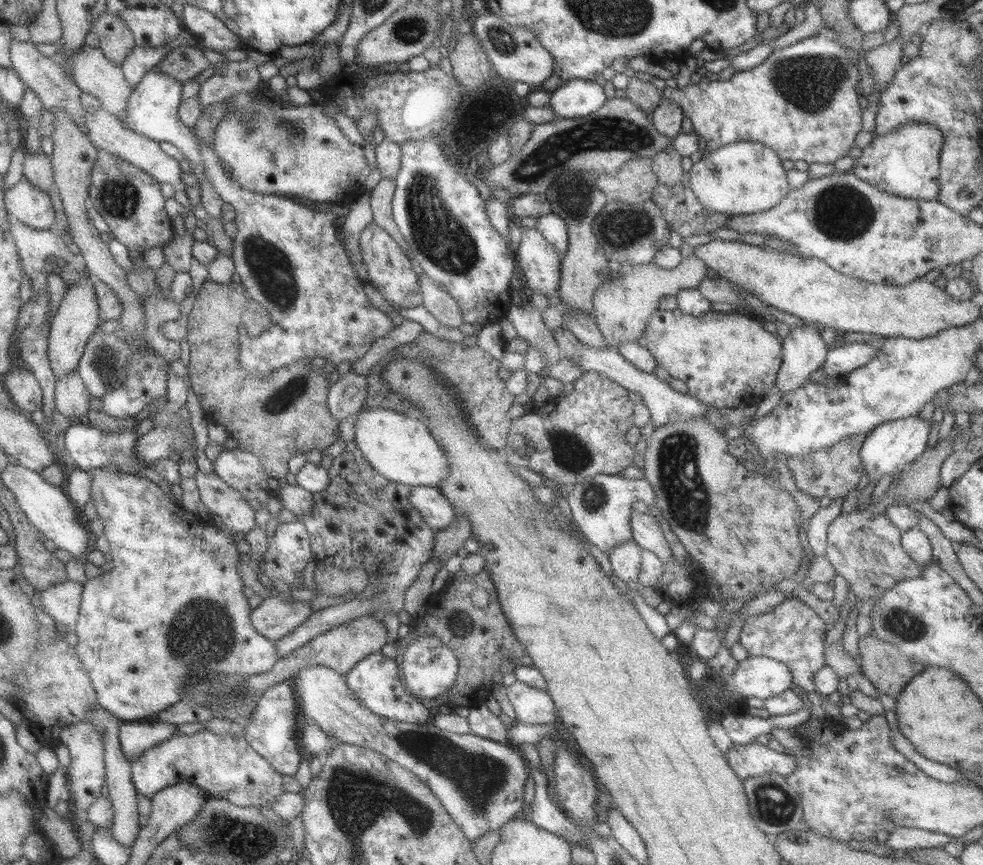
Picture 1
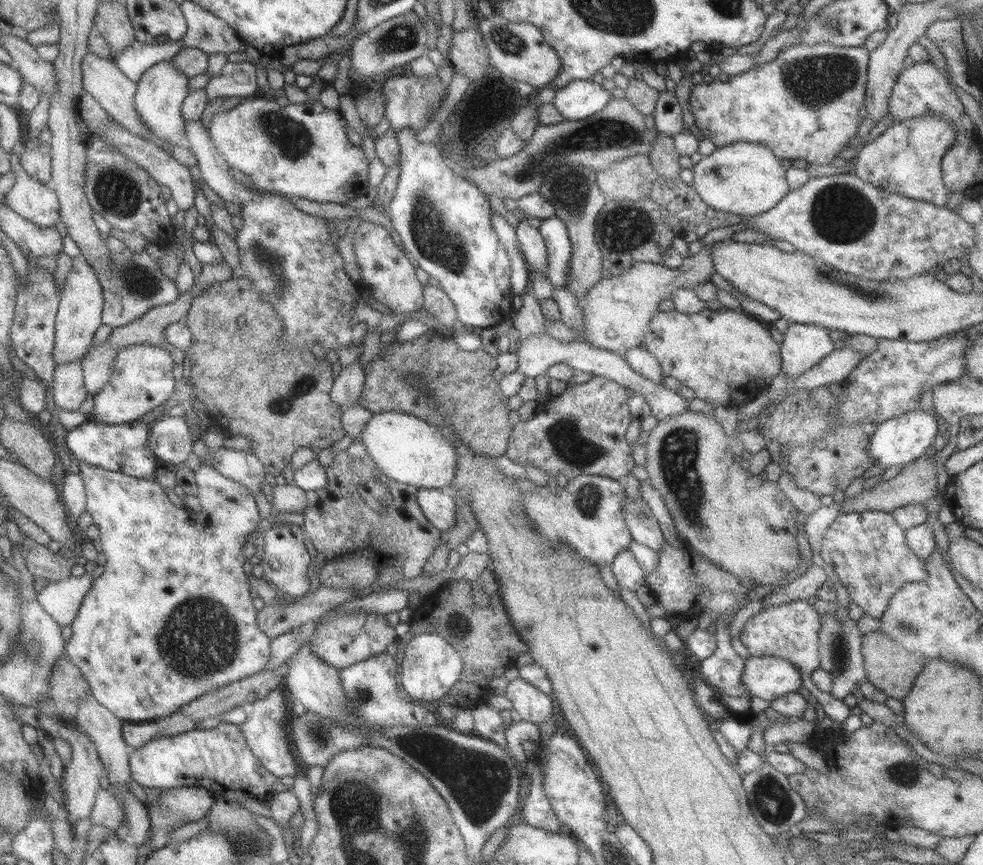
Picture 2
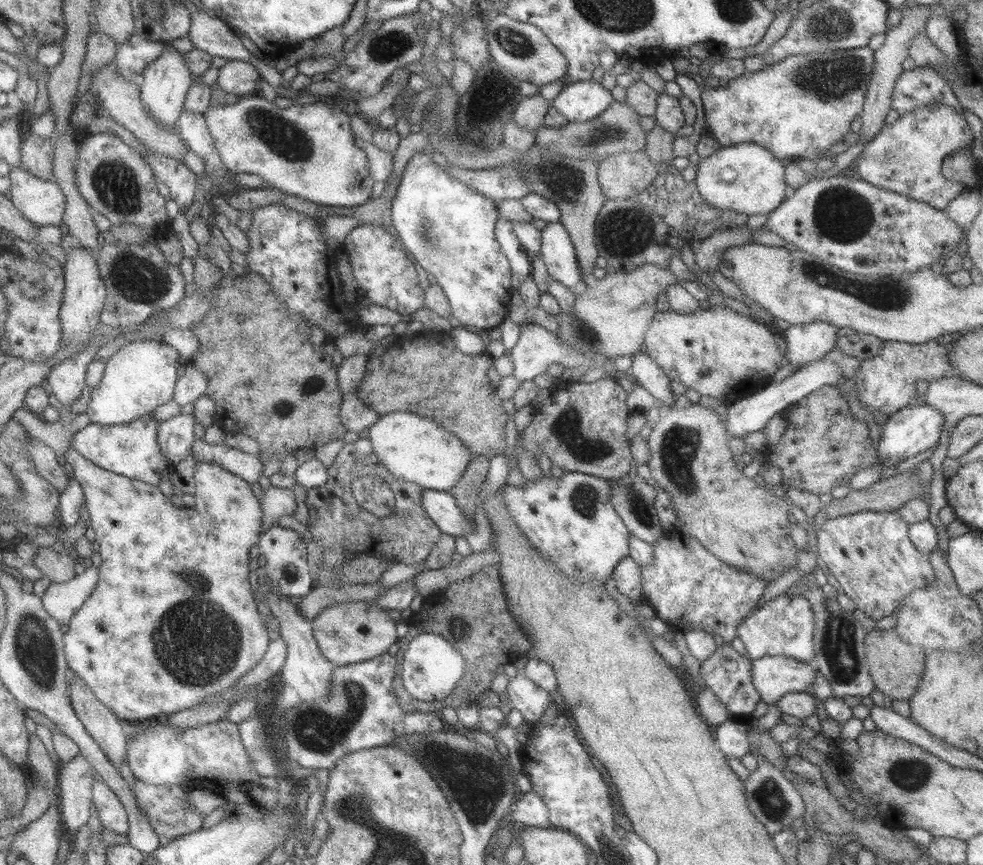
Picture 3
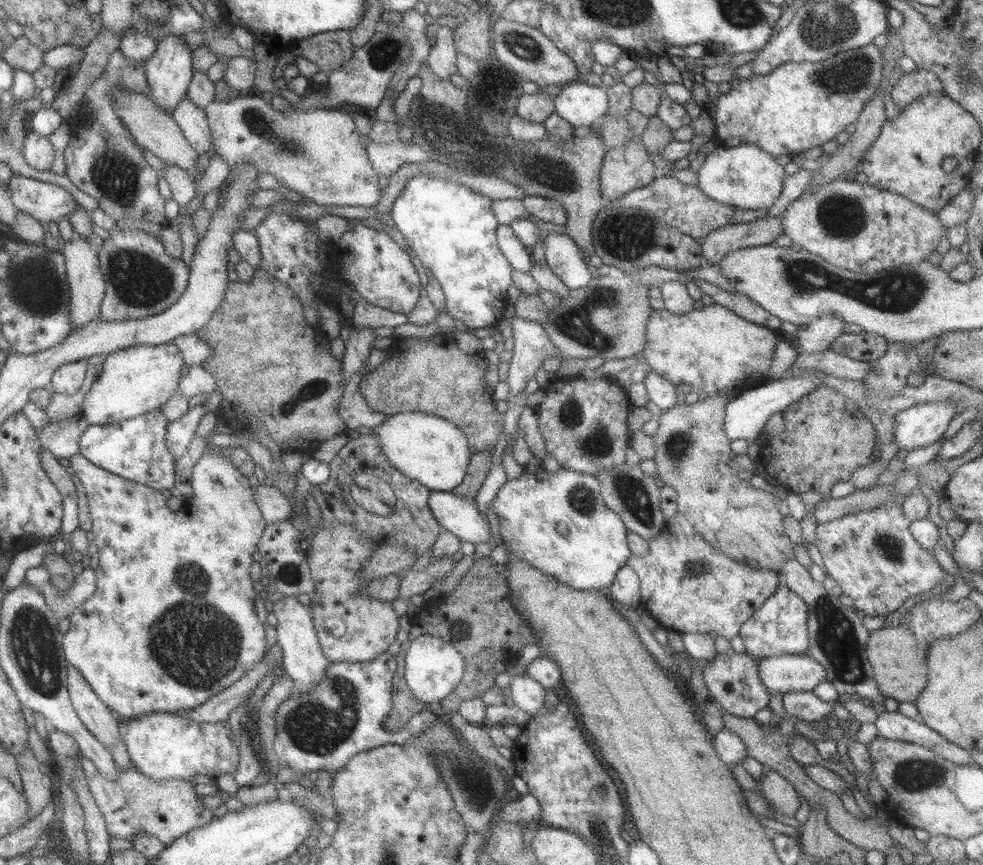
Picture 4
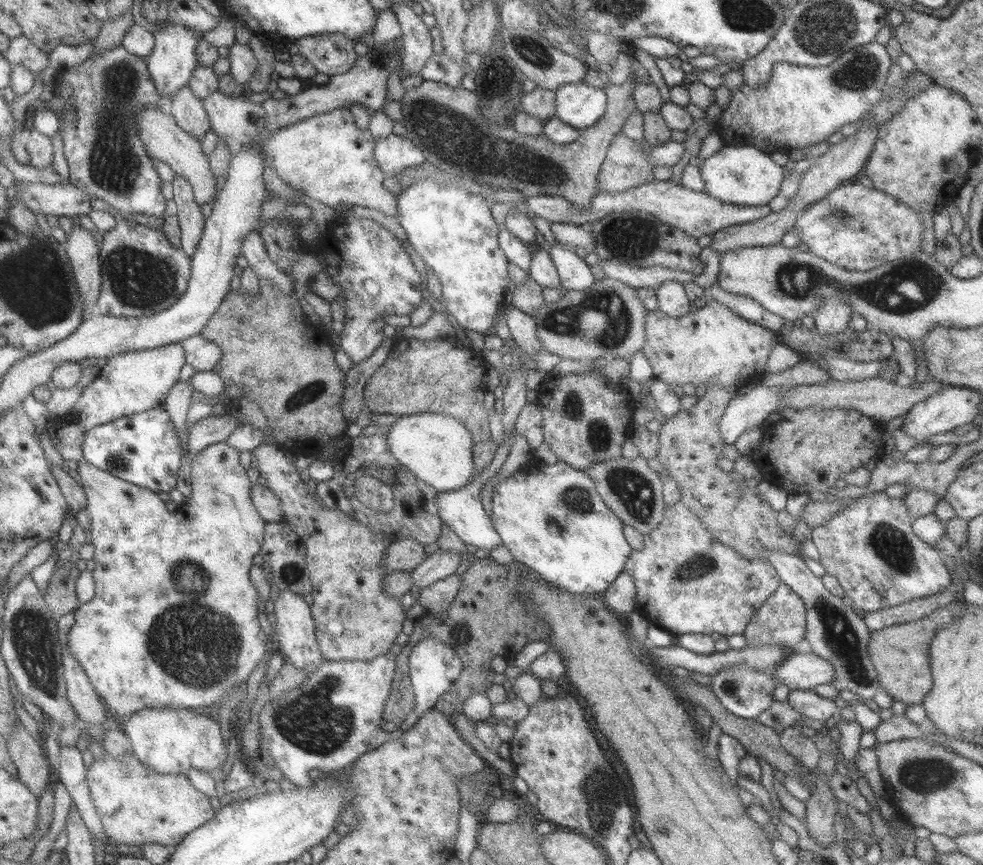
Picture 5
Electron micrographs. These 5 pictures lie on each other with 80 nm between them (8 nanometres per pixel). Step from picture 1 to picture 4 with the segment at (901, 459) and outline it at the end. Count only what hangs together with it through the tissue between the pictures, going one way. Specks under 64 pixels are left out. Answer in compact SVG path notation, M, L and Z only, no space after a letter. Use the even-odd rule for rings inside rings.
M954 400L919 403L901 409L892 416L895 419L893 444L899 451L904 450L907 453L933 444L946 431L955 414L959 412Z

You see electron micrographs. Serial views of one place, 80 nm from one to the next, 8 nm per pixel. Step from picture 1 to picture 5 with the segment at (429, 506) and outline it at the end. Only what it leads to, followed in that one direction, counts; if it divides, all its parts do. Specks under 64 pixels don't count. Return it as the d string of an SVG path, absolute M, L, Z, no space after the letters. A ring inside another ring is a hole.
M515 432L509 436L507 442L503 442L501 446L498 446L492 462L485 468L475 479L472 479L467 485L457 490L441 492L437 494L437 513L441 519L442 524L451 529L465 544L471 544L476 548L484 548L485 550L491 550L496 546L502 544L500 536L495 532L491 519L484 514L482 505L479 498L486 481L494 477L495 474L501 468L501 465L505 462L505 458L509 454Z

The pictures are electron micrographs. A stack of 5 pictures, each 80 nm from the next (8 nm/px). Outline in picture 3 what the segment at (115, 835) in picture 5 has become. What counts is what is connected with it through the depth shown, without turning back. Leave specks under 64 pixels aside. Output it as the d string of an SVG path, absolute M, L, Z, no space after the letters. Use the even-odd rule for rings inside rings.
M134 778L133 785L128 785L136 796L136 804L139 805L140 811L146 816L153 830L161 838L161 843L169 842L176 836L181 836L190 832L195 832L201 828L203 822L202 814L195 812L186 802L186 792L181 786L153 786L145 784ZM94 781L91 787L92 804L101 827L115 832L118 836L126 834L128 822L124 806L104 781Z

